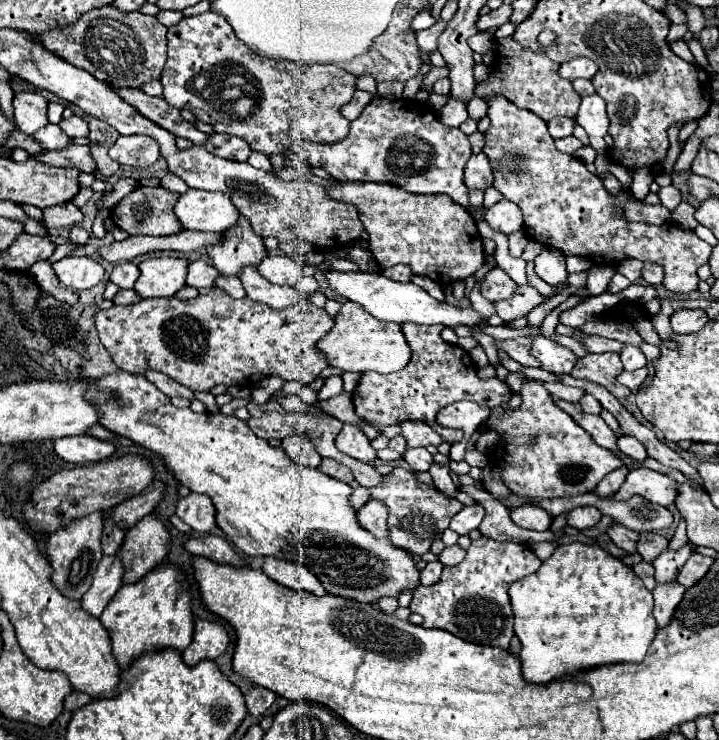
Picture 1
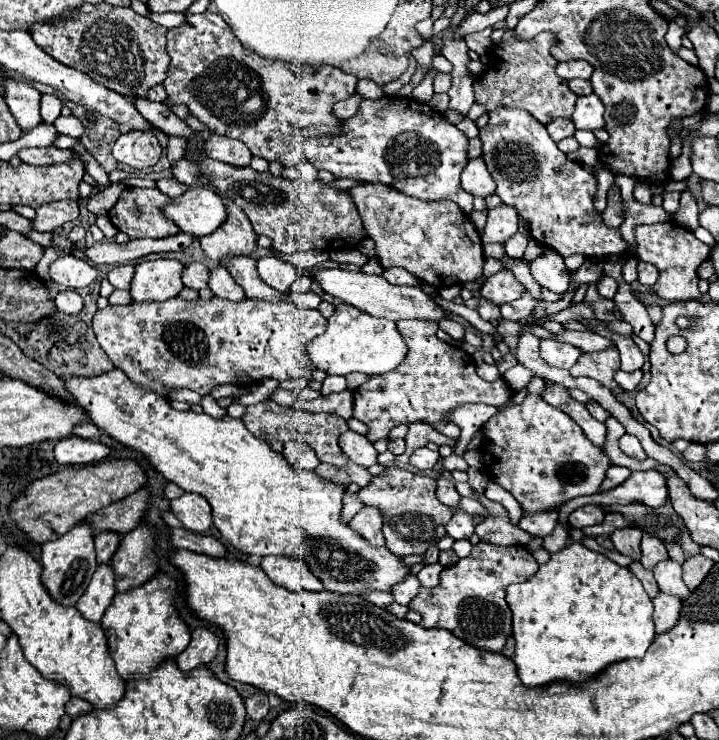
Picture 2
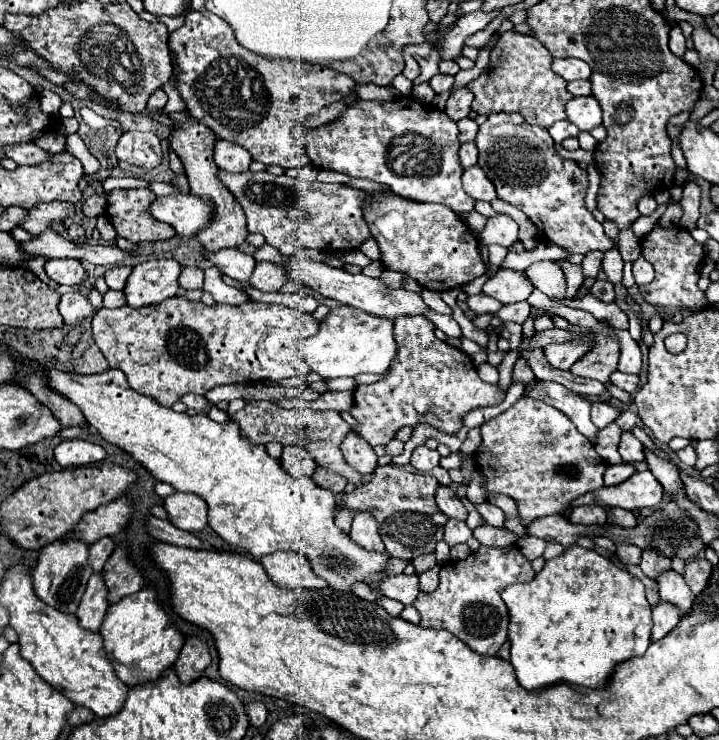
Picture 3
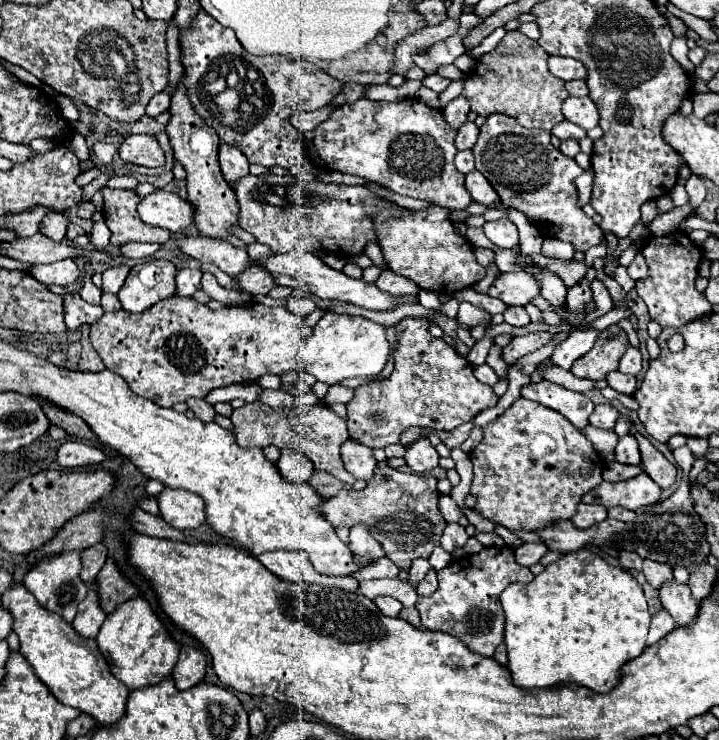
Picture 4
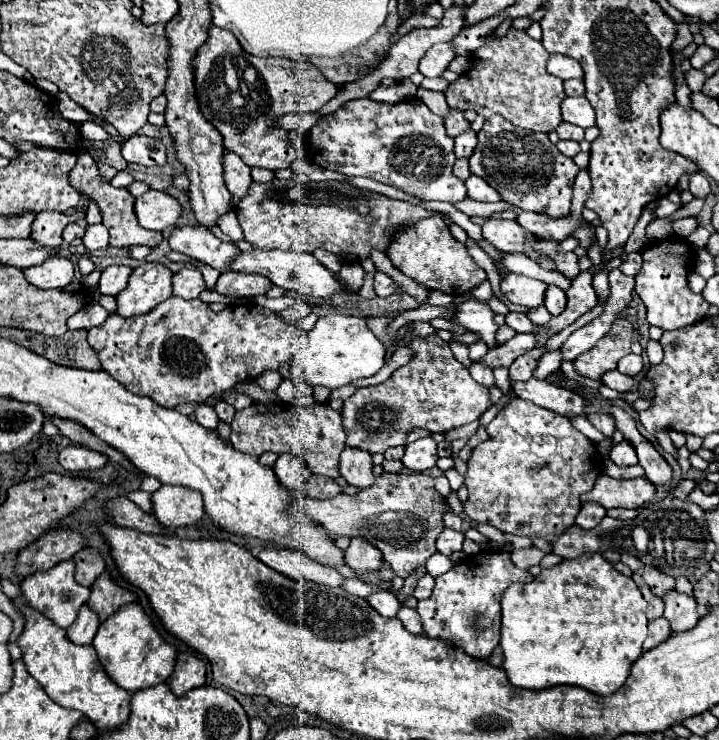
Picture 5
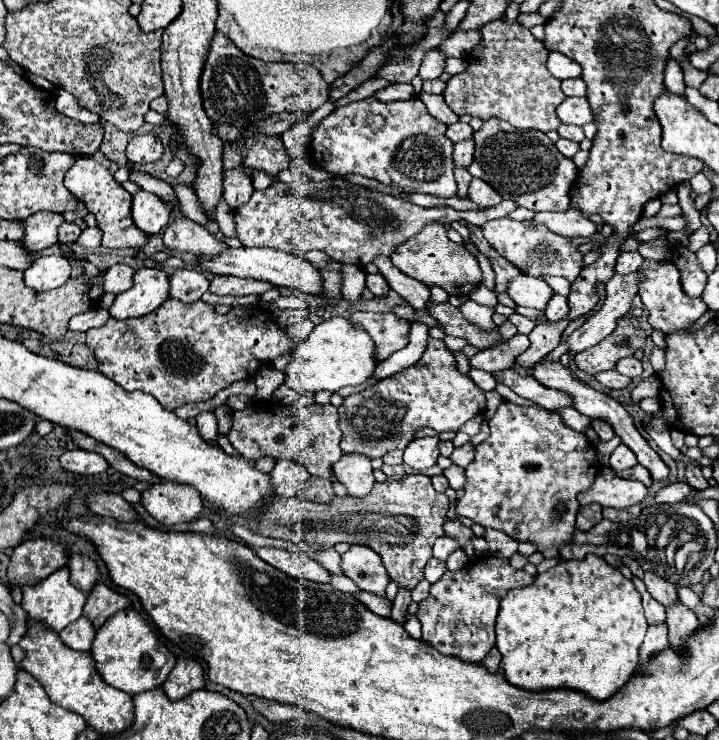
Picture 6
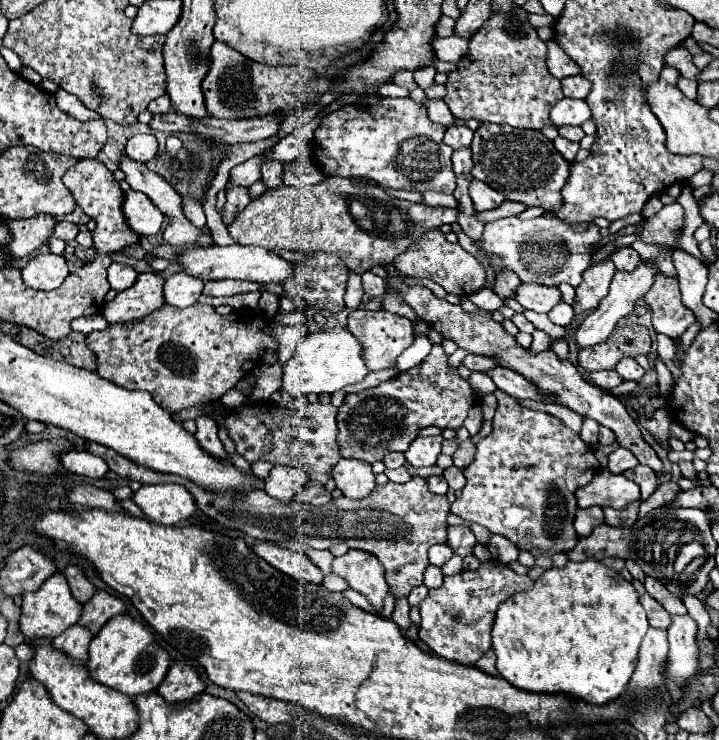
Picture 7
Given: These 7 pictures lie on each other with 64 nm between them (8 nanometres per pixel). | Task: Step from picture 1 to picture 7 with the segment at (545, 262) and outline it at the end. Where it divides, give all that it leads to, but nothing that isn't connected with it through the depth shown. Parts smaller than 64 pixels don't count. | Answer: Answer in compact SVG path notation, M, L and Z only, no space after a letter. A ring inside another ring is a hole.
M560 302L560 304L556 304L556 308L552 308L548 312L548 318L558 326L568 326L572 322L572 318L574 318L574 310L572 310L570 304Z

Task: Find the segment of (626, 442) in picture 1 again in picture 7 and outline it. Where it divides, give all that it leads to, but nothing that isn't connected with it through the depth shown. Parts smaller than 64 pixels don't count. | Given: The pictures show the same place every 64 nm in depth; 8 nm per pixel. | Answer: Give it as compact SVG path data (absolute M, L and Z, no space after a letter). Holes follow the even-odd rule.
M622 446L608 456L608 470L614 472L614 474L622 474L624 470L630 470L630 468L636 468L636 466L638 466L636 456Z

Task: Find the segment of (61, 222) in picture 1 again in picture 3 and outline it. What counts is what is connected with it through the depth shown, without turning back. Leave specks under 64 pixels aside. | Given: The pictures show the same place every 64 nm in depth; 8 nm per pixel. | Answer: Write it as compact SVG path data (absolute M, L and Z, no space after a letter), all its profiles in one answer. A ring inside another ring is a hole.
M46 202L46 204L38 204L36 208L32 208L30 216L20 226L28 230L30 234L40 234L48 230L50 224L62 222L72 214L74 214L74 206L70 206L68 202Z

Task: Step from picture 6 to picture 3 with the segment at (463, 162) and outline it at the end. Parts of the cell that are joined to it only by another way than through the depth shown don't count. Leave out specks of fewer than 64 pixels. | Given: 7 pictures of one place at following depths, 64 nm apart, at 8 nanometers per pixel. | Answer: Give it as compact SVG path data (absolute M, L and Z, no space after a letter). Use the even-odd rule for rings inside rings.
M464 118L458 122L458 130L460 130L460 142L468 142L474 140L478 134L478 124L470 118Z

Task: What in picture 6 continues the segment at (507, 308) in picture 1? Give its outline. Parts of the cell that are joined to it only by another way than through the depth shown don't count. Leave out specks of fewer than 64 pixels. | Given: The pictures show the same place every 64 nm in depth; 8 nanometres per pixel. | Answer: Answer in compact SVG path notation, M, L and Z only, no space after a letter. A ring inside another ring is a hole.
M512 314L512 316L508 316L508 320L518 328L518 332L520 334L530 334L532 332L532 328L534 328L534 322L532 320L528 320L528 318L524 318L524 316L520 316L520 314Z

